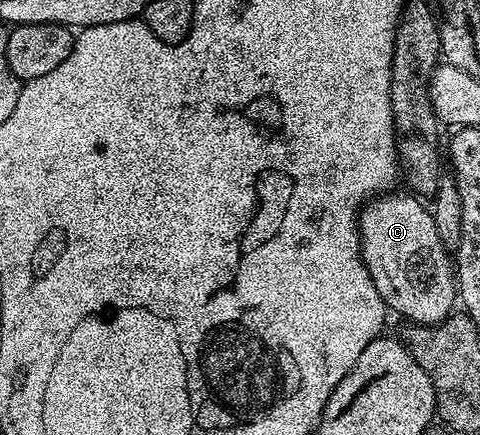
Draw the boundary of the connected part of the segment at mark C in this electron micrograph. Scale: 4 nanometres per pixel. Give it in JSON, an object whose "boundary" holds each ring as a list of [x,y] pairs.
{"boundary":[[[386,192],[360,211],[361,259],[392,313],[402,314],[409,324],[435,326],[454,313],[459,298],[455,262],[439,238],[432,209],[412,193],[397,193]]]}

